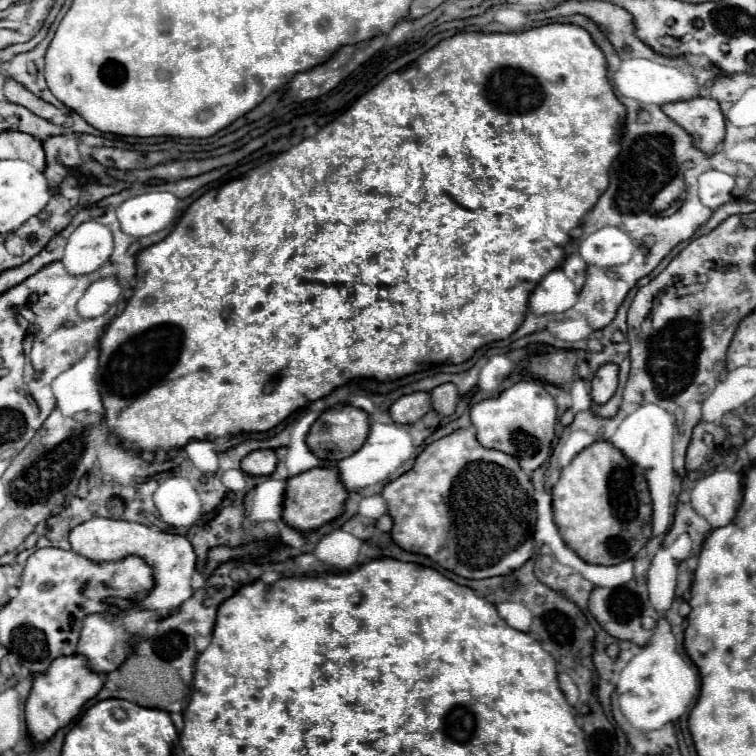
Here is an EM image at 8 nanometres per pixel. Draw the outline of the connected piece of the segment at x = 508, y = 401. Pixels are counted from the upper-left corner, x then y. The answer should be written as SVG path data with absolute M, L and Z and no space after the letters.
M540 380L518 382L512 388L504 390L498 398L478 402L470 410L470 418L476 428L476 440L484 448L494 448L514 456L516 460L520 460L520 466L526 472L540 468L550 456L550 444L556 426L556 402L544 390Z

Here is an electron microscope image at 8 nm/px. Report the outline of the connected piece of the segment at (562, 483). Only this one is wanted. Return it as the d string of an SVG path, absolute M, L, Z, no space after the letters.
M594 442L584 448L566 468L552 488L552 512L562 540L588 564L620 564L636 558L652 536L652 500L642 470L630 464L610 442Z

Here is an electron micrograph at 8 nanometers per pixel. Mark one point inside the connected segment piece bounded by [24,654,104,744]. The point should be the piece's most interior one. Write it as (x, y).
(56, 697)

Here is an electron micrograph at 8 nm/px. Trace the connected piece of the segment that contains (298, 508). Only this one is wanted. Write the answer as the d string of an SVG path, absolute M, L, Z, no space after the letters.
M312 468L308 472L302 472L298 476L292 476L286 480L286 492L284 492L284 510L282 510L282 520L298 530L300 534L308 534L322 524L334 520L336 516L342 514L342 504L346 500L348 492L338 480L336 470L330 468Z

